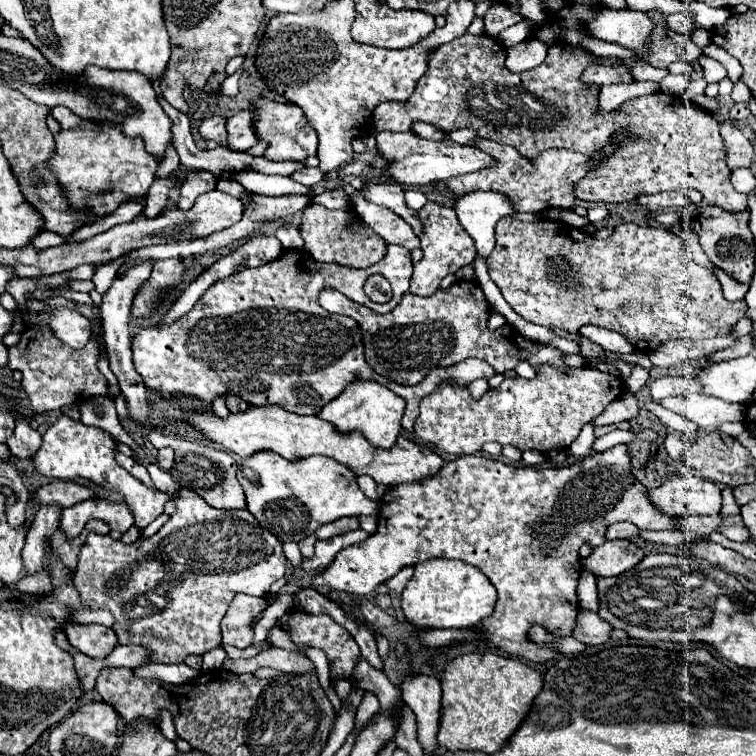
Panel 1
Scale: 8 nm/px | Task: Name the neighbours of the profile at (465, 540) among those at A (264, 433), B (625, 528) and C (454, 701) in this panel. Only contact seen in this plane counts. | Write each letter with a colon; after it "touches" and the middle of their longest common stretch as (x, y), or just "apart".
A: touches (418, 480)
B: touches (621, 521)
C: touches (520, 659)

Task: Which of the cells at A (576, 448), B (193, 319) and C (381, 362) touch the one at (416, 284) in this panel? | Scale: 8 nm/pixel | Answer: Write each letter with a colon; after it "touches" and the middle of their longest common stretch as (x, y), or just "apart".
A: apart
B: touches (411, 276)
C: touches (421, 295)

